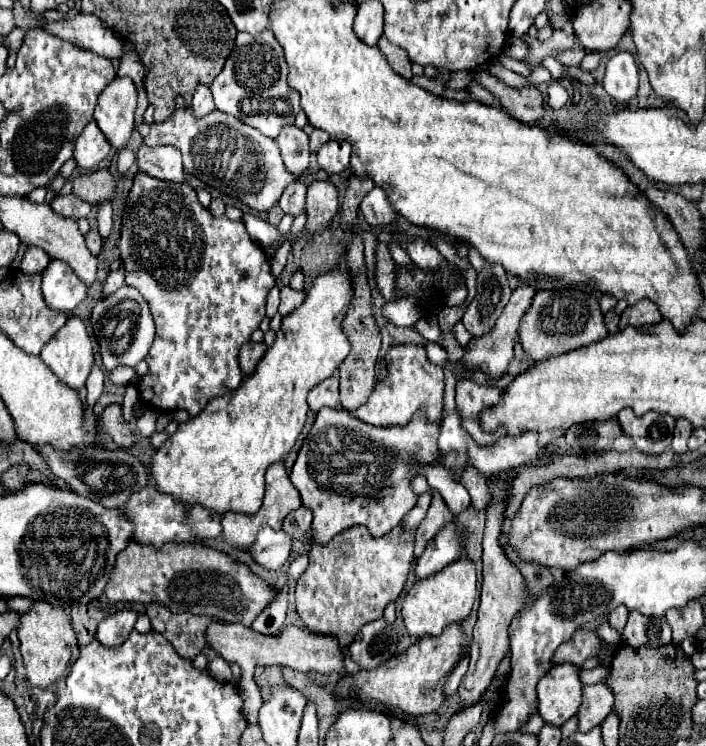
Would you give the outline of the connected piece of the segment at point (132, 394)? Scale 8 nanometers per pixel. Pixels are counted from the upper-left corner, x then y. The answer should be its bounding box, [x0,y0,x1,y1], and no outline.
[121,384,138,420]

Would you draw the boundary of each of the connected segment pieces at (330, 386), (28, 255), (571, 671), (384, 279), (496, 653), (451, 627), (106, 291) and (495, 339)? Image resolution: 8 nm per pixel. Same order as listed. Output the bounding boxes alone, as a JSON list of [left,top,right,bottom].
[[308,376,338,412],[20,246,50,274],[538,664,582,726],[376,242,394,300],[458,484,528,710],[334,624,468,716],[102,270,124,296],[460,286,536,378]]

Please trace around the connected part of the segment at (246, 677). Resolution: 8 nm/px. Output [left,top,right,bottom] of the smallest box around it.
[208,624,342,724]

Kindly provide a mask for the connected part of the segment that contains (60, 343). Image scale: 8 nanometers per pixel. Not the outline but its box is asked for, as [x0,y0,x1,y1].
[40,316,94,388]

